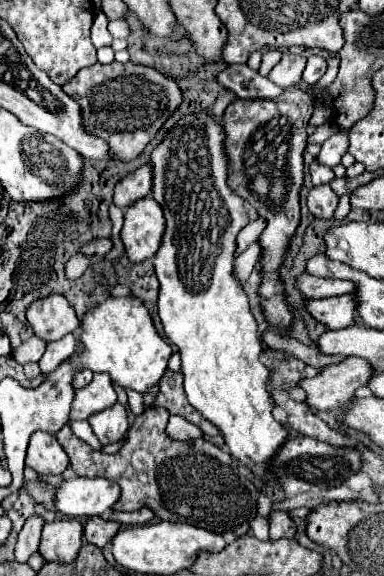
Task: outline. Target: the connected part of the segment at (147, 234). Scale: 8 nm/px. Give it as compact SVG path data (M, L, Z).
M145 198L137 204L131 204L125 210L125 224L121 230L121 240L125 244L127 258L131 262L143 262L147 258L153 258L161 246L163 232L163 208L153 198Z

